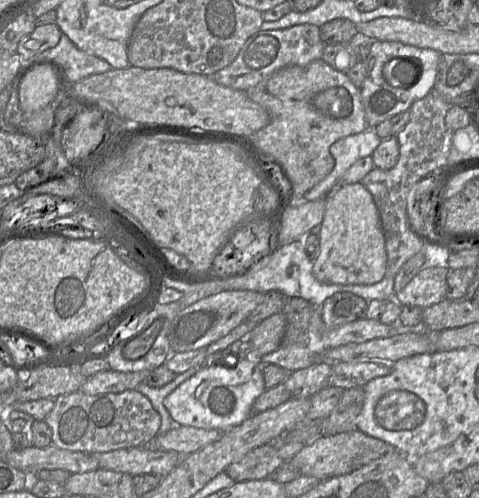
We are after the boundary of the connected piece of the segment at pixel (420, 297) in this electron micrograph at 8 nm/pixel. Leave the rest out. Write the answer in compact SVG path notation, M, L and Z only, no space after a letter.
M448 267L421 269L394 299L401 305L415 305L427 308L446 299Z

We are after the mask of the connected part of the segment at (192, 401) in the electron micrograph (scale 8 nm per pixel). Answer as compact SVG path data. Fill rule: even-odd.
M246 357L238 359L235 366L217 364L203 367L167 395L163 404L173 420L182 426L222 431L234 428L252 415L254 401L267 390L262 372L263 365L265 364L261 363L257 357Z

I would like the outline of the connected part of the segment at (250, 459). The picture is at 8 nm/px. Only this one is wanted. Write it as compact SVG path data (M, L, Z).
M265 444L249 451L242 459L232 463L225 473L235 482L269 478L283 464L276 444Z

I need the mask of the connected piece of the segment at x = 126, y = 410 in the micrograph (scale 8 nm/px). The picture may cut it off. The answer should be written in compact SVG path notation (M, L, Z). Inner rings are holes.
M136 389L97 395L79 390L60 395L44 421L52 431L53 445L86 453L147 446L159 433L161 425L160 415L151 401Z

